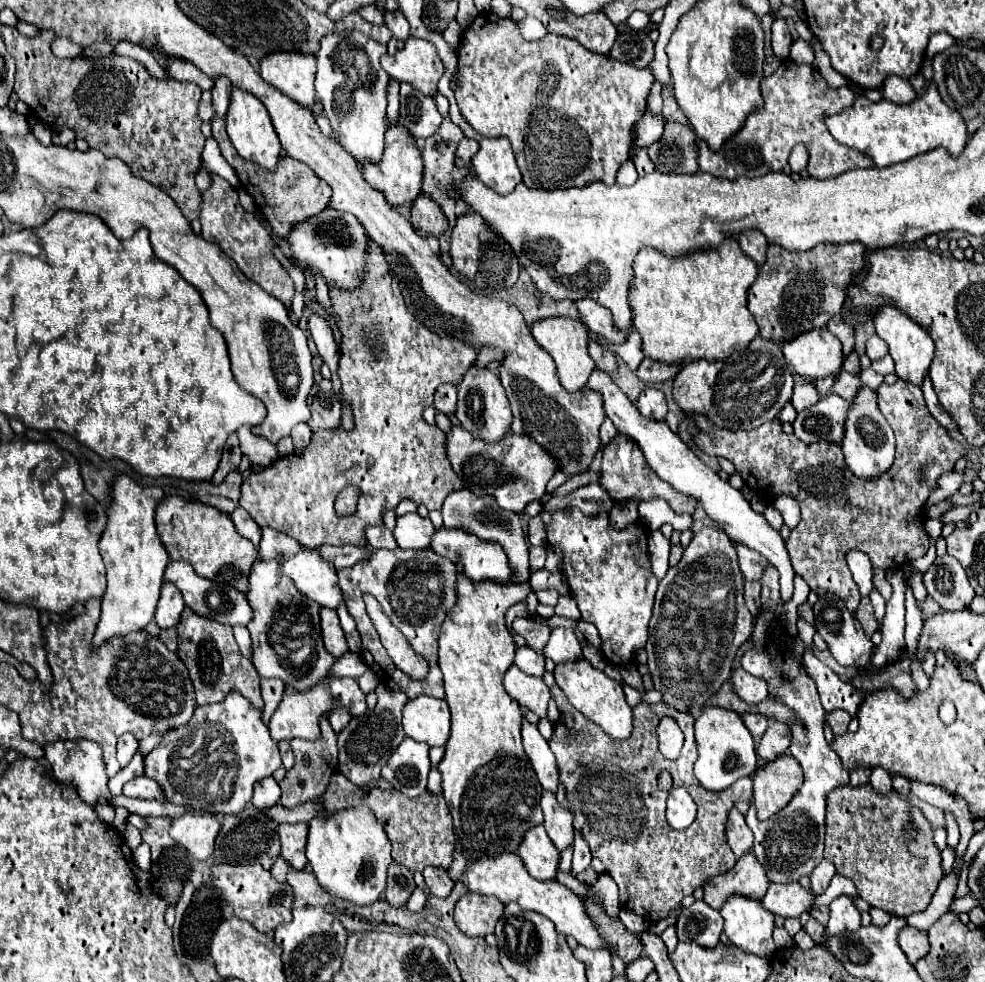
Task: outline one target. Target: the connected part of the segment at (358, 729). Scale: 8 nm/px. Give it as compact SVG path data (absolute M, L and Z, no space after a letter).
M384 684L376 688L376 694L378 694L376 706L372 710L366 710L362 716L352 716L348 726L338 734L338 748L340 748L338 770L356 786L362 786L362 784L368 784L370 780L380 778L382 766L390 760L400 740L404 740L404 730L400 720L402 720L402 708L408 702L408 696L404 692L386 688Z

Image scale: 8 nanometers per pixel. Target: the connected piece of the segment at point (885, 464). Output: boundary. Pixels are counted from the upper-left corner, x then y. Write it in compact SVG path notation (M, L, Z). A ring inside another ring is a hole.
M862 386L858 388L854 400L850 402L850 410L844 420L844 436L842 436L842 452L848 468L860 478L872 478L886 472L894 462L894 432L878 408L876 390Z

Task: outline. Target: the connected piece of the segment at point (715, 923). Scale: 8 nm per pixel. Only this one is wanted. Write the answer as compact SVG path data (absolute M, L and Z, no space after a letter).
M696 900L690 908L680 912L676 928L682 942L694 942L712 948L718 944L722 934L722 916L706 902Z

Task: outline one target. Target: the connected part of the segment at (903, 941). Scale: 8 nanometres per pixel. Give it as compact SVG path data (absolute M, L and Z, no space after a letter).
M906 926L900 932L898 940L900 940L900 948L904 950L904 954L906 954L906 958L908 958L910 964L916 964L930 950L928 932L926 930L918 930L914 926Z

